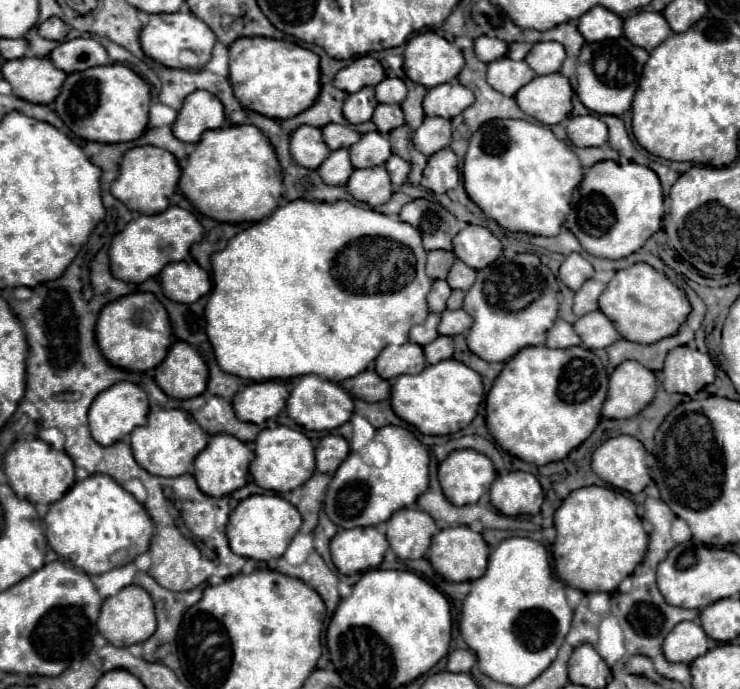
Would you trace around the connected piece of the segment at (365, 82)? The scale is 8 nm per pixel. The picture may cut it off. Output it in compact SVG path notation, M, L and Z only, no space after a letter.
M360 56L350 66L342 68L336 74L334 84L336 84L336 88L352 94L352 92L358 92L364 86L376 86L384 78L386 78L384 68L376 58Z

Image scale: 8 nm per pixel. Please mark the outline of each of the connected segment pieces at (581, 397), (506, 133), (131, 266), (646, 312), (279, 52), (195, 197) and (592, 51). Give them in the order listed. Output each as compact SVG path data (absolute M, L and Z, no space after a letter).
M528 346L522 348L516 356L512 356L498 378L494 380L488 396L486 396L486 424L490 436L500 444L502 450L512 456L544 466L556 460L562 460L580 446L596 428L600 420L600 408L606 400L608 392L608 376L600 362L600 358L582 346L552 350L548 346Z
M490 120L472 134L462 174L470 200L502 228L534 236L558 236L566 216L570 214L572 192L582 180L582 164L570 144L558 140L546 126L528 120Z
M170 206L166 212L156 216L140 216L126 224L126 228L114 236L108 258L110 258L110 272L112 276L124 282L146 282L148 278L160 274L160 270L170 262L180 262L188 256L190 246L202 240L202 226L194 218L192 212Z
M638 262L624 270L618 270L602 292L600 310L616 324L616 330L630 342L654 344L662 338L674 336L680 324L690 314L690 302L686 292L672 284L662 272L654 270L650 264Z
M238 38L230 44L230 82L246 110L274 120L292 118L310 108L320 94L318 56L294 42L272 38Z
M226 126L204 132L188 164L182 170L178 188L196 210L218 222L258 222L268 218L282 196L282 168L272 144L256 126Z
M624 36L616 40L604 40L594 44L584 44L576 64L578 78L578 98L580 102L596 114L614 114L622 116L634 98L638 88L638 80L642 76L642 66L648 60L648 52L644 48L636 48Z

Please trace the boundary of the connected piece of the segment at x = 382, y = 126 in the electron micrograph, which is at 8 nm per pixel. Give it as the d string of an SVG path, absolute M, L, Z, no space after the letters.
M378 104L372 116L372 122L382 134L386 134L404 124L404 114L398 104Z

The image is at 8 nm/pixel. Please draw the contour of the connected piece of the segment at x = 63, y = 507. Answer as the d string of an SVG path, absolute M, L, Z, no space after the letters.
M94 474L86 480L76 482L58 502L54 502L44 518L46 524L46 556L48 550L54 550L60 554L60 561L68 561L72 566L88 572L88 574L102 574L112 568L124 566L134 560L134 554L144 554L148 550L148 544L152 540L154 524L144 510L144 506L130 494L126 492L116 480L104 474Z

